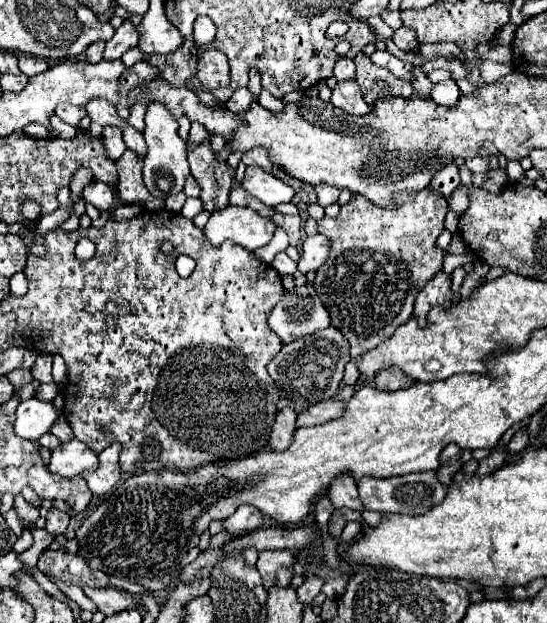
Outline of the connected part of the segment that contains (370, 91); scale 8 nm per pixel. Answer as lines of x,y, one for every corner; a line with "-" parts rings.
359,55
355,59
357,65
357,83
361,85
363,99
373,105
379,97
411,97
413,87
401,79
397,79
391,71
371,63
367,55

